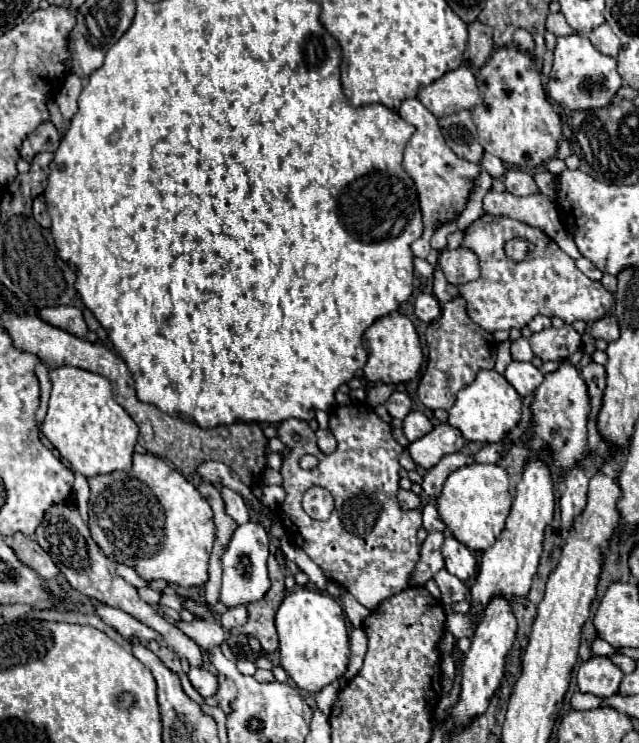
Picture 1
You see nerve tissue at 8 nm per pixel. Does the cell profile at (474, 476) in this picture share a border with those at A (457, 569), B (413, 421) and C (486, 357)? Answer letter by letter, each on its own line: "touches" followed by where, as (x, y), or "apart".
A: touches (461, 542)
B: apart
C: apart

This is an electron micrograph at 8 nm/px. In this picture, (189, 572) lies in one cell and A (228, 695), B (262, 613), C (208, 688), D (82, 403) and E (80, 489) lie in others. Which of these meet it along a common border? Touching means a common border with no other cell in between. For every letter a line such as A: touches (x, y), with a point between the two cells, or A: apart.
A: apart
B: apart
C: apart
D: touches (116, 470)
E: touches (88, 501)

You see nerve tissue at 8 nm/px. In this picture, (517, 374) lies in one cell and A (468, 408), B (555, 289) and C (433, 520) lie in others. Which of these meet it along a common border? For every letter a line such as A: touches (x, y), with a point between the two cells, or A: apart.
A: touches (512, 386)
B: apart
C: apart

